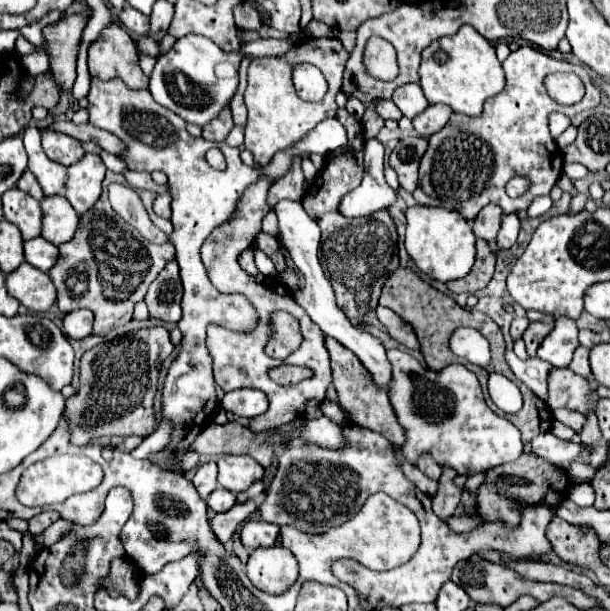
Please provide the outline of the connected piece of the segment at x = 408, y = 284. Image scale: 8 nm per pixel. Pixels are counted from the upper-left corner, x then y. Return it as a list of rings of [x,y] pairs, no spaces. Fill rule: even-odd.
[[[398,268],[398,270],[394,270],[394,272],[386,278],[386,282],[384,282],[384,286],[382,286],[382,294],[380,294],[378,304],[394,310],[404,322],[408,322],[408,324],[414,328],[414,332],[416,332],[416,336],[418,336],[418,342],[420,342],[420,352],[424,354],[424,360],[426,360],[426,364],[428,364],[430,370],[442,370],[444,366],[448,366],[448,364],[452,364],[452,362],[464,362],[468,368],[472,368],[472,370],[476,372],[476,376],[478,376],[484,392],[486,392],[486,380],[488,380],[488,374],[490,374],[490,372],[500,372],[500,374],[504,374],[506,378],[514,380],[514,374],[510,372],[510,368],[508,368],[508,364],[506,364],[506,360],[504,360],[506,348],[504,348],[504,338],[502,338],[502,332],[500,332],[498,324],[496,324],[492,318],[488,318],[486,314],[482,314],[482,312],[470,312],[470,310],[464,310],[464,308],[460,308],[460,306],[454,308],[454,300],[452,300],[450,296],[446,296],[446,294],[438,292],[436,288],[432,288],[430,284],[426,284],[426,282],[424,282],[416,272],[412,272],[410,268]],[[460,326],[476,328],[476,330],[480,330],[480,332],[488,338],[490,348],[492,348],[492,362],[490,362],[490,366],[488,366],[486,370],[484,370],[484,368],[478,368],[478,366],[472,366],[472,364],[468,364],[466,360],[460,360],[458,356],[454,356],[454,354],[450,352],[450,348],[448,348],[448,338],[450,338],[450,334],[452,334],[456,328],[460,328]]]

